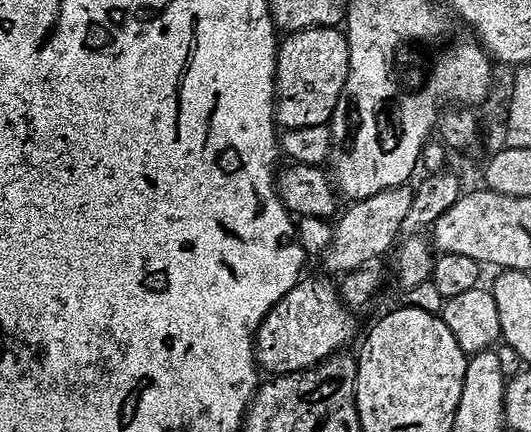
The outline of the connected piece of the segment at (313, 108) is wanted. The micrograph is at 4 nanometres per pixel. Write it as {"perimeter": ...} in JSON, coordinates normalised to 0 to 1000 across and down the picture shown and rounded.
{"perimeter":[[[633,63],[573,67],[567,76],[552,76],[537,83],[537,88],[537,95],[533,88],[525,97],[520,127],[520,211],[524,231],[516,243],[516,278],[522,292],[533,294],[537,301],[588,296],[601,289],[616,292],[631,264],[638,225],[644,220],[650,192],[653,192],[659,157],[655,88]]]}

